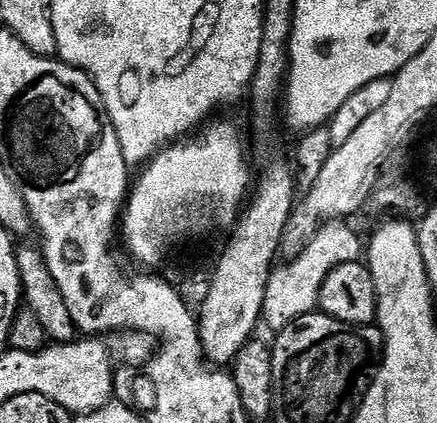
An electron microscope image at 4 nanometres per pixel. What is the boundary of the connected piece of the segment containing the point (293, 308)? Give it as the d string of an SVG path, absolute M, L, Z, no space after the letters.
M333 220L324 223L316 236L309 240L308 245L291 259L289 266L281 265L273 269L268 287L266 288L266 300L264 301L265 323L273 326L273 331L279 332L285 326L292 325L292 321L307 314L313 313L320 304L320 289L330 276L334 268L338 268L347 262L359 262L365 253L366 246L354 231L348 227L344 220Z

